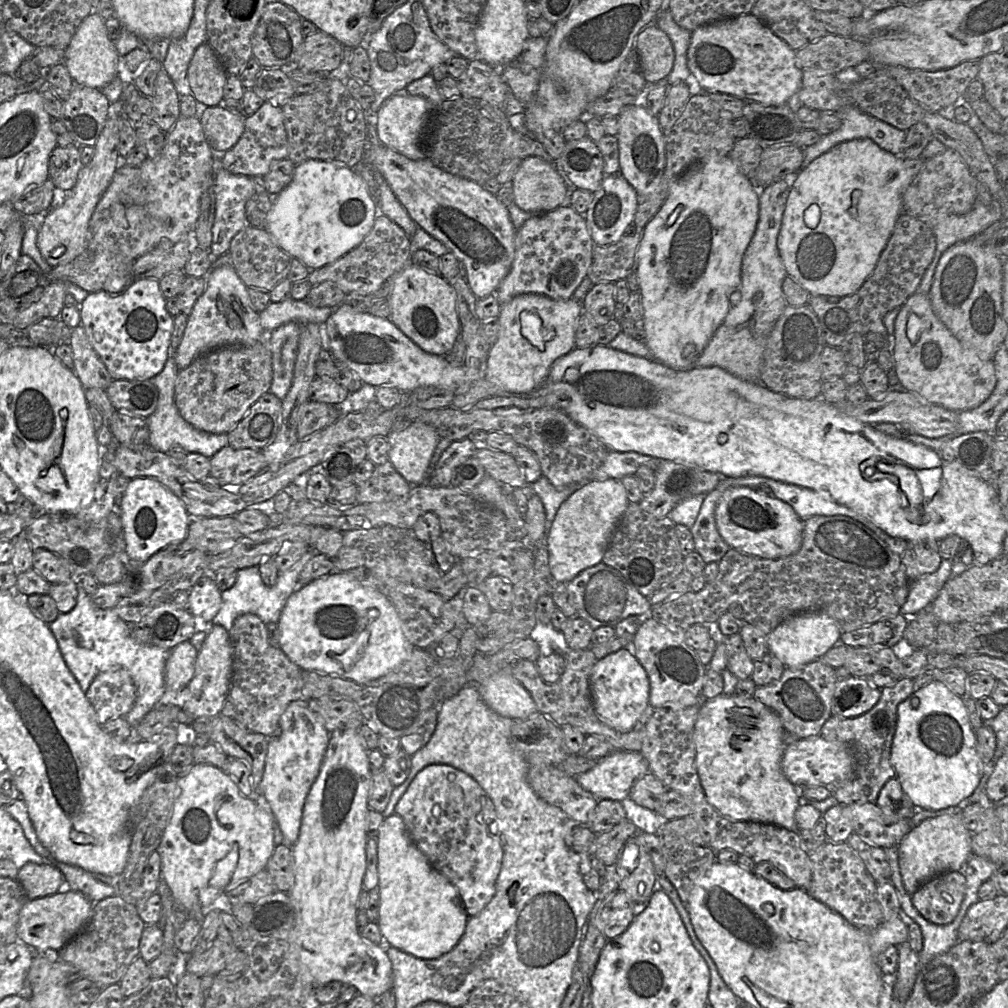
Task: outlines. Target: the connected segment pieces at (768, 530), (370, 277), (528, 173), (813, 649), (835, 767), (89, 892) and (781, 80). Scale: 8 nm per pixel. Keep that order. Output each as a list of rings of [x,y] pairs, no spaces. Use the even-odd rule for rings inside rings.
[[[732,487],[719,498],[715,508],[717,530],[725,542],[741,553],[764,559],[787,557],[799,551],[803,521],[791,505],[759,494],[749,487]]]
[[[377,213],[371,231],[358,246],[333,263],[310,270],[307,280],[311,288],[322,282],[331,281],[345,294],[372,294],[410,263],[412,252],[410,238],[403,229],[385,215]]]
[[[530,156],[523,159],[512,179],[513,202],[522,210],[542,214],[569,200],[569,187],[552,164]]]
[[[809,611],[794,614],[781,622],[767,635],[768,650],[786,668],[802,667],[818,660],[828,650],[840,643],[841,631],[836,621],[823,611]]]
[[[817,735],[799,739],[786,746],[781,767],[787,779],[798,789],[815,786],[825,786],[830,789],[852,777],[855,770],[855,758],[848,745],[828,741],[821,735]]]
[[[54,861],[66,880],[66,887],[78,891],[90,899],[93,903],[107,897],[117,895],[117,890],[99,881],[92,872],[79,866]]]
[[[752,13],[722,19],[692,31],[687,66],[703,91],[722,92],[764,105],[787,104],[802,85],[803,69],[797,63],[796,51]]]

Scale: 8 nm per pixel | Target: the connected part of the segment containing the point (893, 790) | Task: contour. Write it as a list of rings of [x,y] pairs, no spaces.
[[[896,777],[885,783],[875,803],[888,816],[911,819],[914,815],[914,805]]]

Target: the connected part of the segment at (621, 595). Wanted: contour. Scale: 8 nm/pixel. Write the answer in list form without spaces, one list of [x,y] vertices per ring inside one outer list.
[[[603,561],[584,569],[566,585],[574,601],[577,616],[586,620],[593,629],[602,626],[615,628],[619,622],[631,615],[643,618],[648,616],[653,607],[648,597],[643,596],[618,570]]]

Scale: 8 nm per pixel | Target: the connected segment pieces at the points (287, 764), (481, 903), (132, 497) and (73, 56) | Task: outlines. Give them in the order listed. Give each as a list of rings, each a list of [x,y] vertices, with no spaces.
[[[293,701],[287,706],[280,717],[278,731],[269,737],[261,781],[262,795],[283,834],[284,843],[289,846],[298,839],[304,803],[319,774],[329,738],[330,733],[320,716],[304,701]]]
[[[431,764],[417,773],[395,806],[408,834],[430,864],[457,889],[467,914],[478,914],[493,898],[503,860],[493,802],[465,772]]]
[[[151,478],[131,479],[120,506],[116,505],[116,510],[124,530],[125,555],[136,561],[146,561],[170,545],[183,542],[193,519],[179,497]]]
[[[92,12],[72,37],[65,50],[63,63],[75,84],[102,89],[117,76],[119,58],[114,43],[108,37],[104,20]]]

